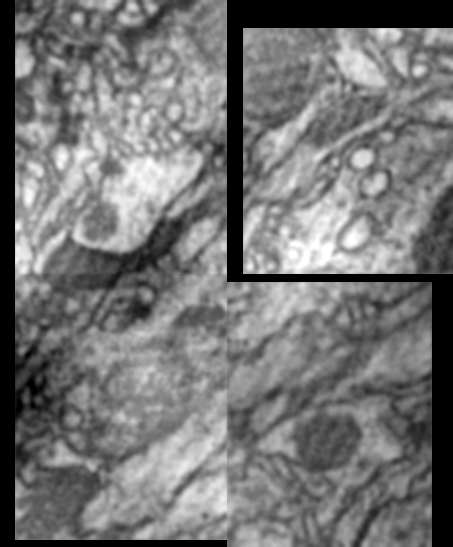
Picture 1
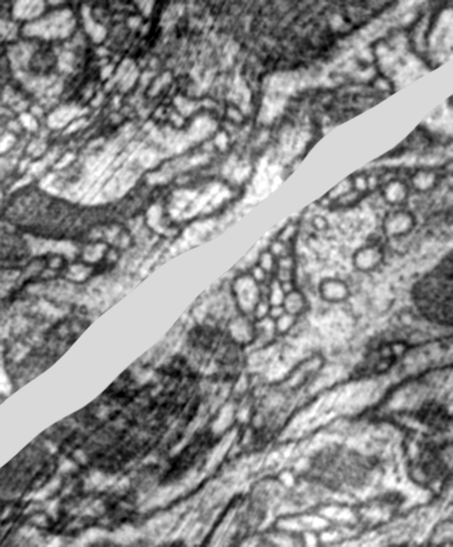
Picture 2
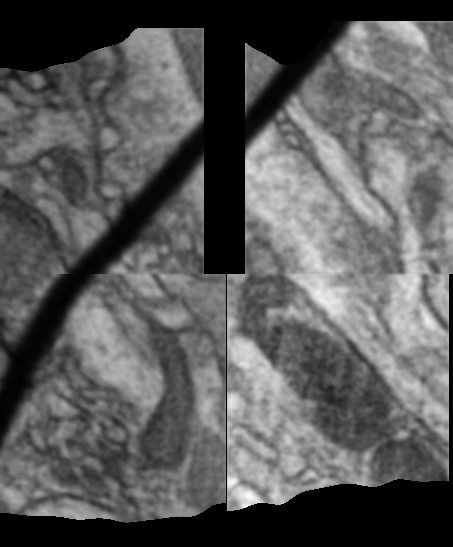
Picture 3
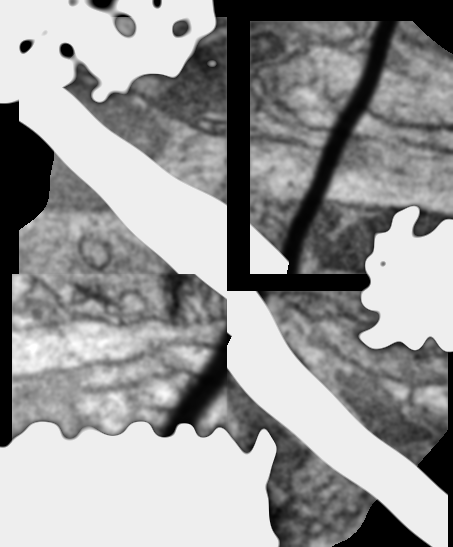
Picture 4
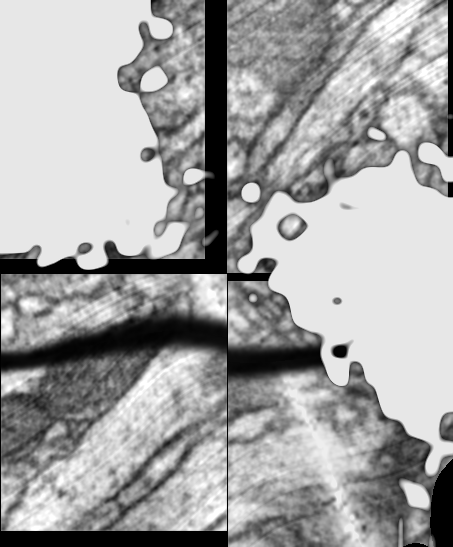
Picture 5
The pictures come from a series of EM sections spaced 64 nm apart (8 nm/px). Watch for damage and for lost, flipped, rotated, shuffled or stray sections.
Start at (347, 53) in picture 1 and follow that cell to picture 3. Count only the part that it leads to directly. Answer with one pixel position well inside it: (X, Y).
(52, 128)

